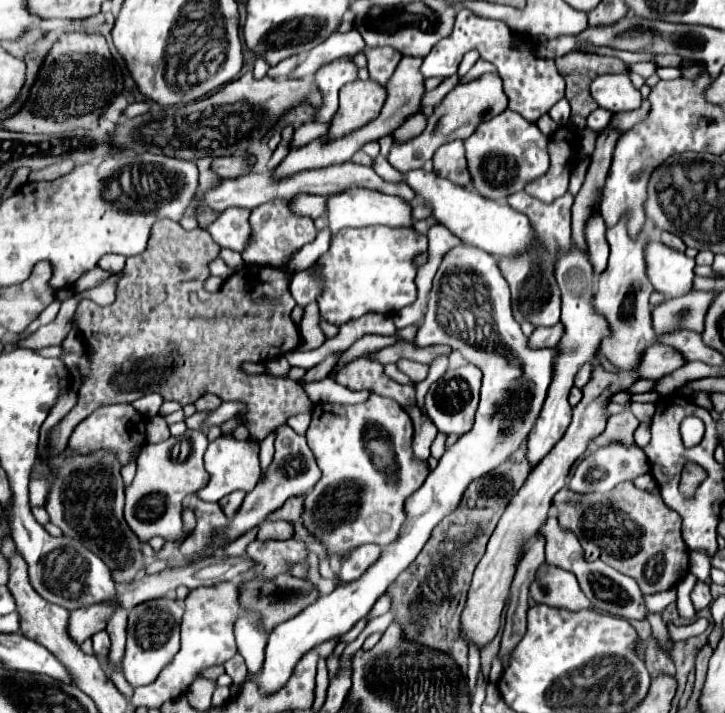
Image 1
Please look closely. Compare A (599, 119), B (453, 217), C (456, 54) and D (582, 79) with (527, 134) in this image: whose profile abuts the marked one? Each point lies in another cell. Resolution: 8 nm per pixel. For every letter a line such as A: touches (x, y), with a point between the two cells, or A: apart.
A: apart
B: touches (487, 197)
C: touches (521, 115)
D: apart

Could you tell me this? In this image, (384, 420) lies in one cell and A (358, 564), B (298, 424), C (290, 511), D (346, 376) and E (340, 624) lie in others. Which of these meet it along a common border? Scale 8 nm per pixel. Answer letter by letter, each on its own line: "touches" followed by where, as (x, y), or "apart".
A: touches (363, 545)
B: touches (309, 424)
C: touches (302, 508)
D: touches (389, 397)
E: touches (405, 512)

